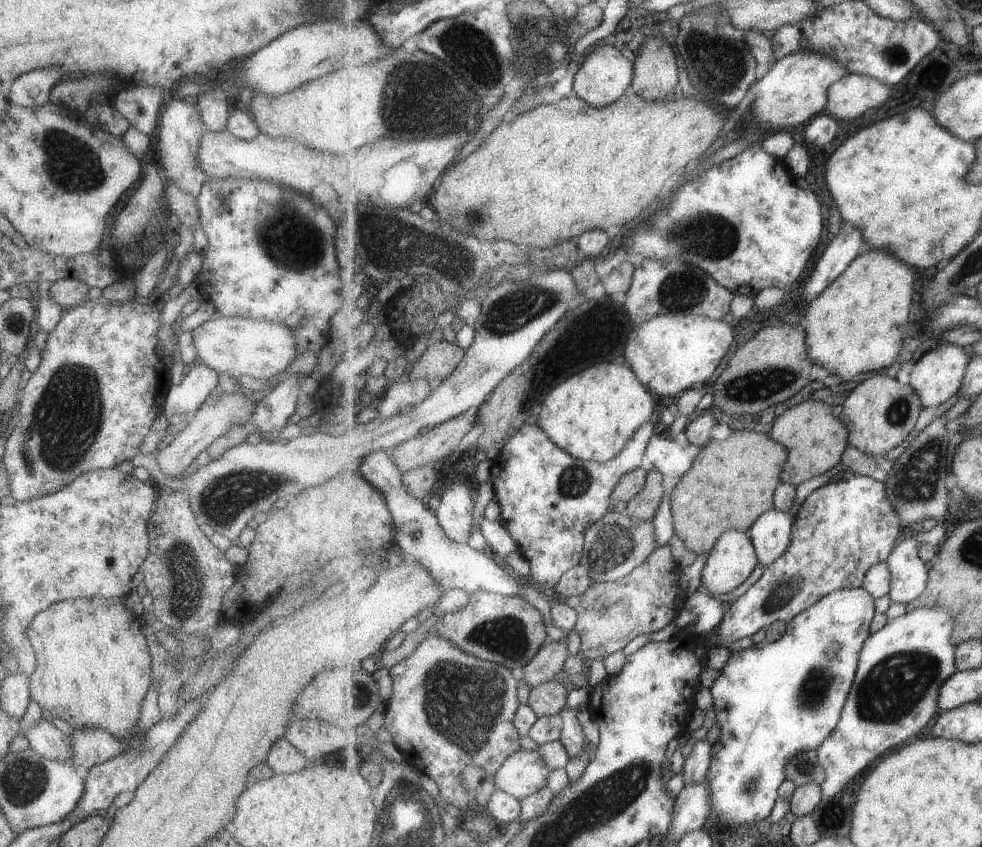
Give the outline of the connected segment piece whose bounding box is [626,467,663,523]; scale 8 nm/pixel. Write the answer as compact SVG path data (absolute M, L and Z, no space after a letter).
M649 467L648 481L644 489L627 503L626 510L635 521L648 523L657 515L663 498L663 473L654 467Z

